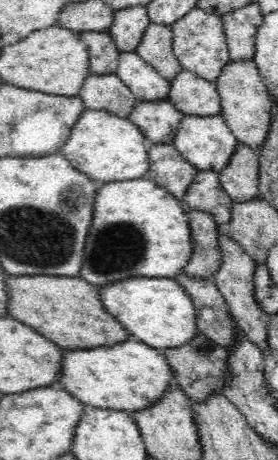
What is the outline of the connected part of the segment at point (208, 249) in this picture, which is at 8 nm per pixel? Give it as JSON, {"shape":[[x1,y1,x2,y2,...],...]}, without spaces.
{"shape":[[186,205,183,208,194,236,194,253,183,271,190,277,212,278,222,260,217,241,220,225,208,213,190,209]]}

